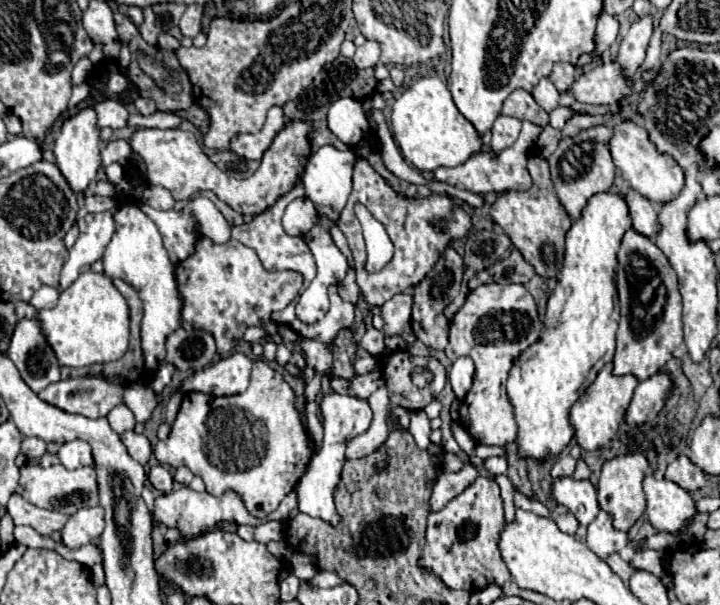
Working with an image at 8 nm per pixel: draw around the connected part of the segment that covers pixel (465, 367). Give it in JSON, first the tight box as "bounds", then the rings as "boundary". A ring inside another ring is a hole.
{"bounds":[448,356,474,400],"boundary":[[[468,356],[458,358],[452,364],[452,370],[448,374],[448,380],[452,384],[452,390],[454,390],[456,398],[462,400],[468,394],[468,390],[472,388],[472,380],[474,380],[474,364],[472,364],[472,358],[468,358]]]}

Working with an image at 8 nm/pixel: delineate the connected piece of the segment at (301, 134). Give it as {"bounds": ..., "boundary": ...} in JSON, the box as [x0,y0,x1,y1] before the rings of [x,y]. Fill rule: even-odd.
{"bounds":[130,122,312,214],"boundary":[[[288,122],[282,128],[282,132],[274,138],[270,148],[264,152],[258,170],[244,180],[230,178],[226,172],[214,166],[214,162],[204,154],[202,146],[198,144],[192,132],[184,132],[178,128],[174,130],[140,128],[132,134],[130,146],[136,152],[136,156],[140,156],[148,182],[170,190],[174,200],[186,200],[198,190],[212,190],[220,200],[230,204],[236,212],[260,214],[300,182],[304,164],[308,162],[310,156],[310,142],[308,142],[310,130],[312,130],[310,122]]]}

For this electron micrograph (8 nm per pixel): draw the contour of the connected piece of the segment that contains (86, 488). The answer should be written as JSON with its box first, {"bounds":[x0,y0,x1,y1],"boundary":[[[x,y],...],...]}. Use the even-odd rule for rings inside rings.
{"bounds":[16,464,98,514],"boundary":[[[62,464],[40,468],[40,466],[22,466],[20,468],[20,484],[16,488],[20,496],[36,504],[38,508],[50,508],[64,514],[74,514],[84,506],[98,504],[98,484],[96,484],[96,470],[92,466],[84,466],[78,470],[66,470]]]}

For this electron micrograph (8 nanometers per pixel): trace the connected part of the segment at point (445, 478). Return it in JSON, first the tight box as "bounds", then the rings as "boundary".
{"bounds":[430,464,478,512],"boundary":[[[464,464],[464,468],[460,472],[442,472],[432,490],[430,508],[434,512],[442,510],[452,498],[456,498],[460,492],[464,492],[464,488],[468,488],[468,484],[472,484],[472,480],[476,480],[476,476],[478,476],[478,470],[472,464]]]}

